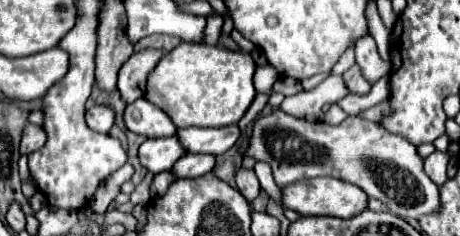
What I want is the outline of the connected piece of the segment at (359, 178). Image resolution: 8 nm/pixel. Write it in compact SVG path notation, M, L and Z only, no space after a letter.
M276 108L252 122L252 136L244 158L248 156L256 162L268 162L280 188L302 178L332 176L360 186L370 198L380 200L400 218L420 218L440 210L440 188L426 176L424 160L418 156L416 146L358 116L348 116L334 126L294 118Z

